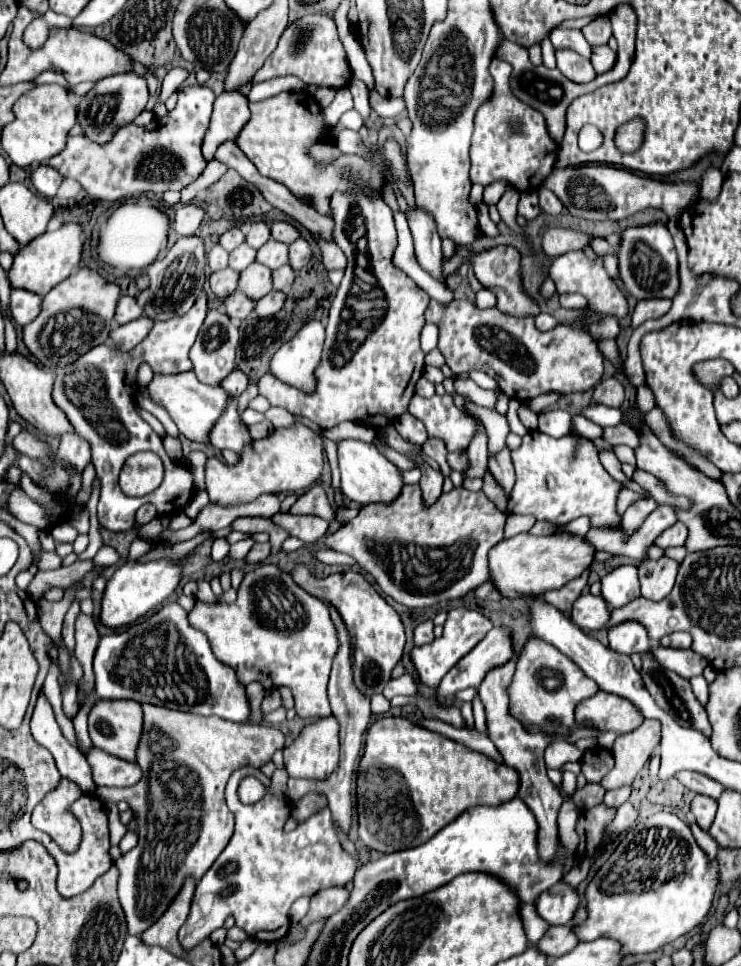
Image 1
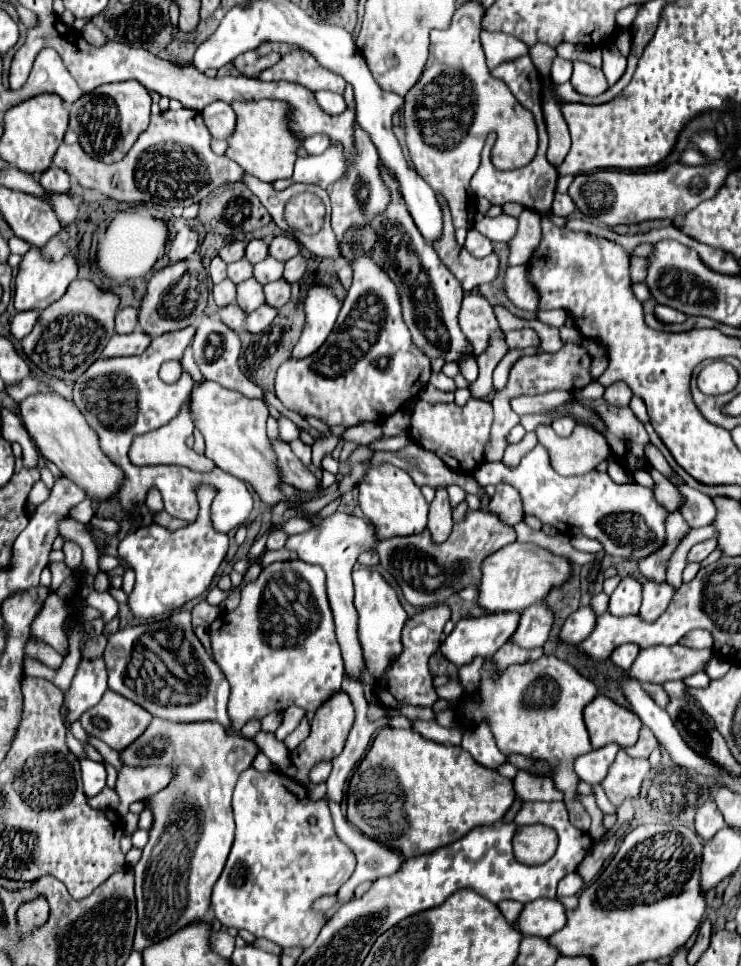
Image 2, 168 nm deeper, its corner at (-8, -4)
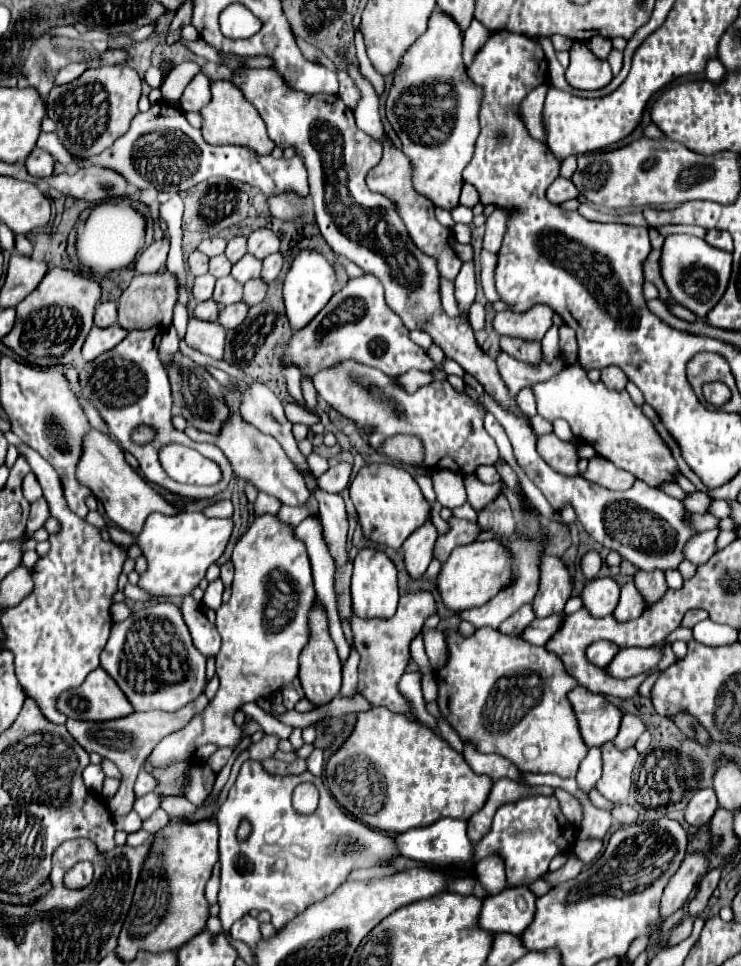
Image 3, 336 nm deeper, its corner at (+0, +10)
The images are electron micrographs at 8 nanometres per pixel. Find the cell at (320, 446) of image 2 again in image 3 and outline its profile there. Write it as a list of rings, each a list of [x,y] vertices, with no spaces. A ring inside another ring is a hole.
[[[410,370],[406,372],[404,376],[400,376],[400,384],[408,390],[408,392],[414,392],[416,388],[420,388],[422,384],[430,384],[434,380],[434,374],[430,372],[418,372],[418,370]]]

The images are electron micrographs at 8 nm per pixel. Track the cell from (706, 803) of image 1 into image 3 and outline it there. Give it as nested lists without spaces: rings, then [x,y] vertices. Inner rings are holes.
[[[704,788],[692,796],[692,800],[686,806],[684,818],[692,826],[704,826],[710,822],[712,814],[718,810],[718,800],[712,788]]]

